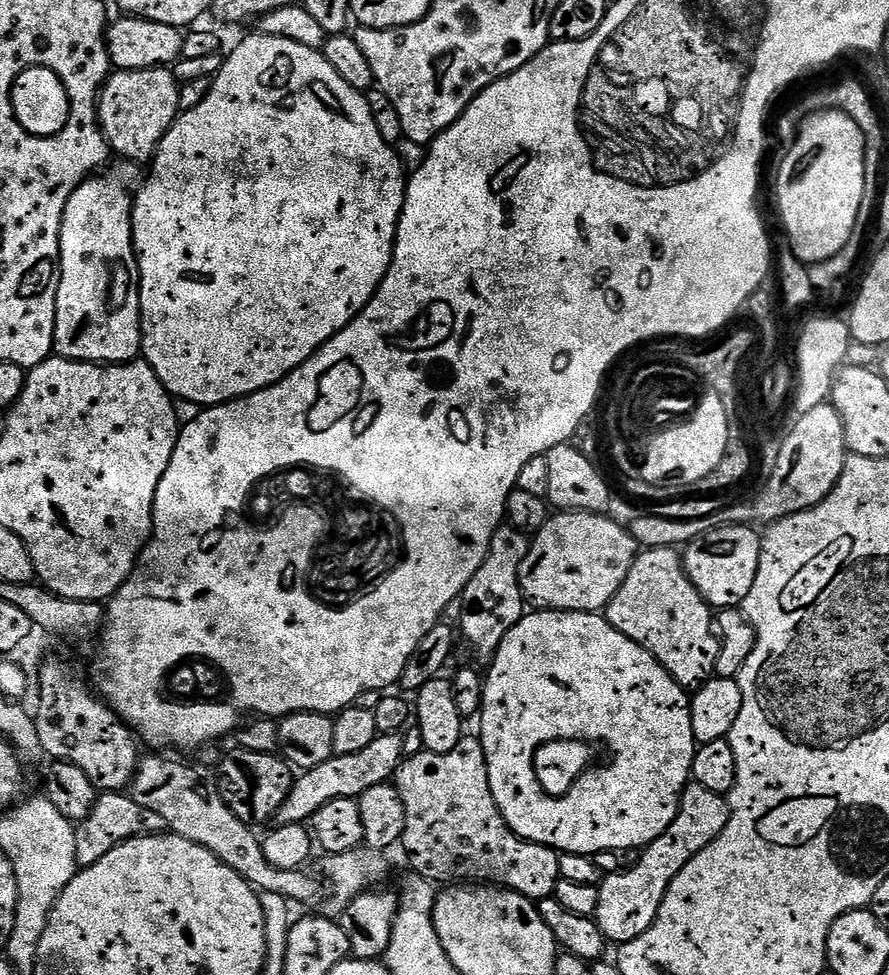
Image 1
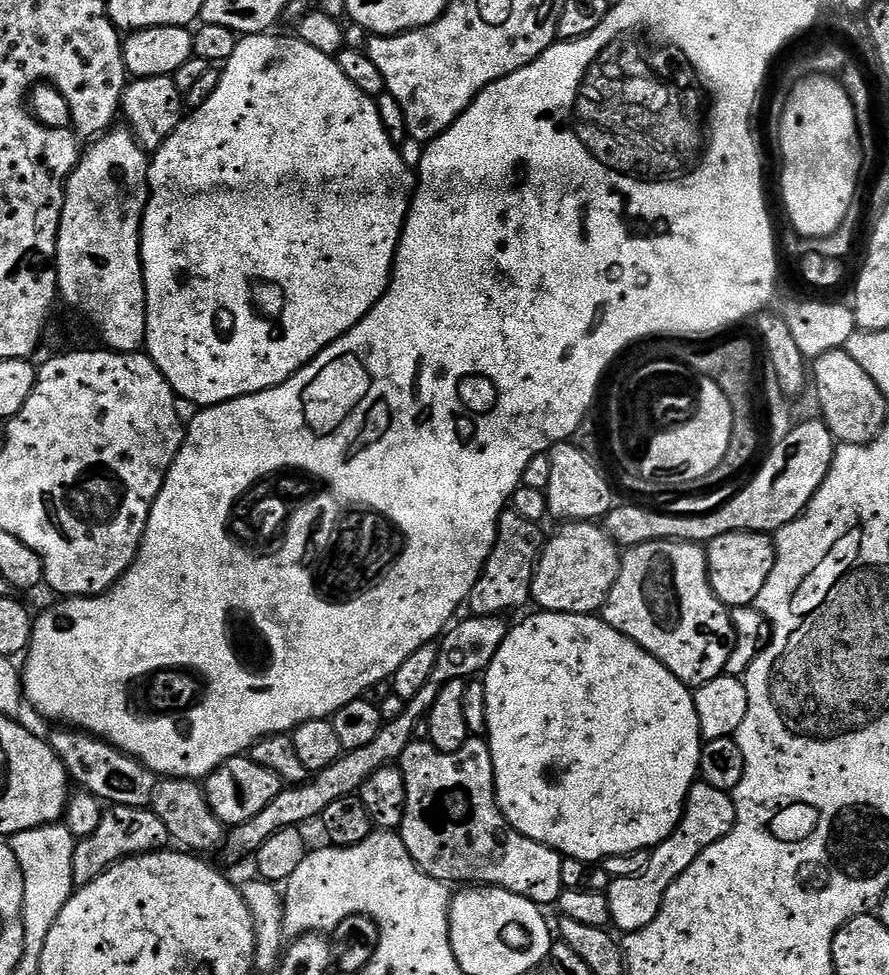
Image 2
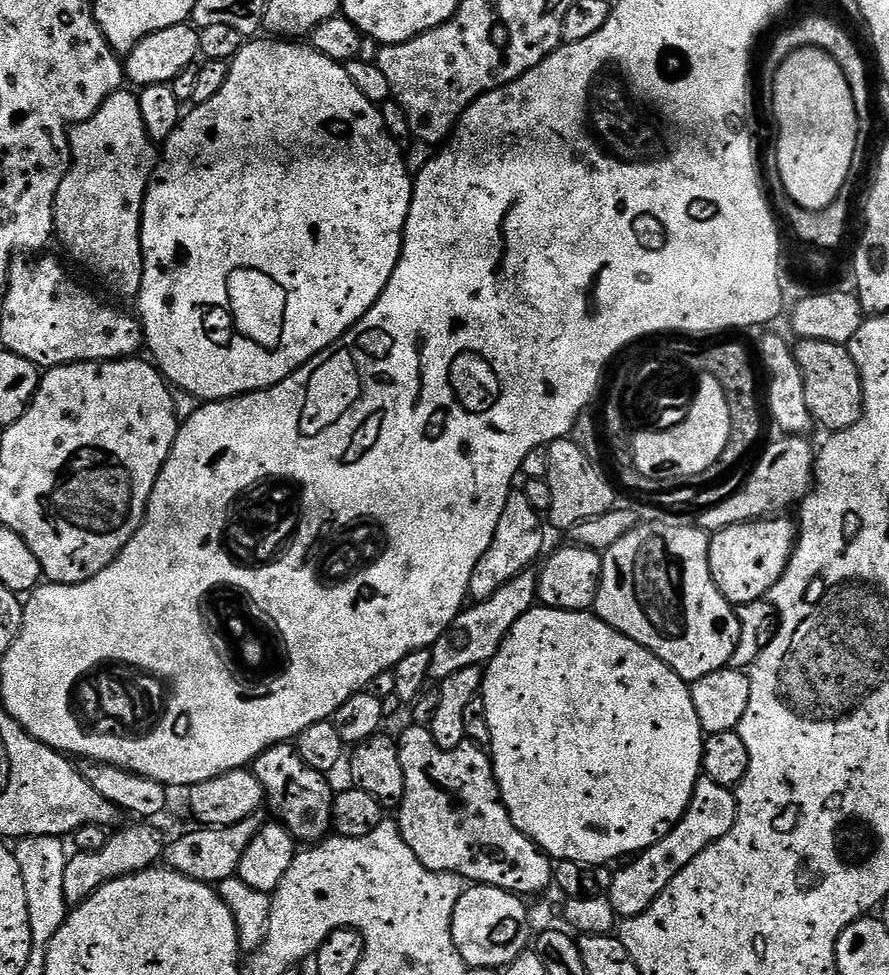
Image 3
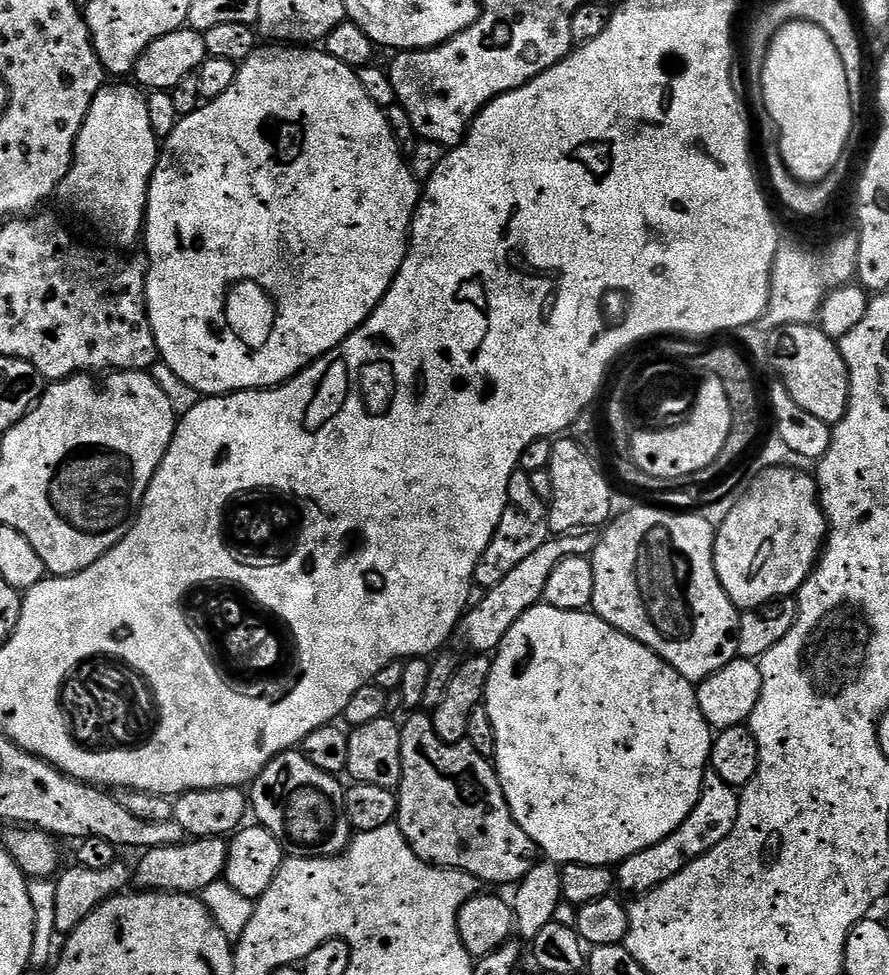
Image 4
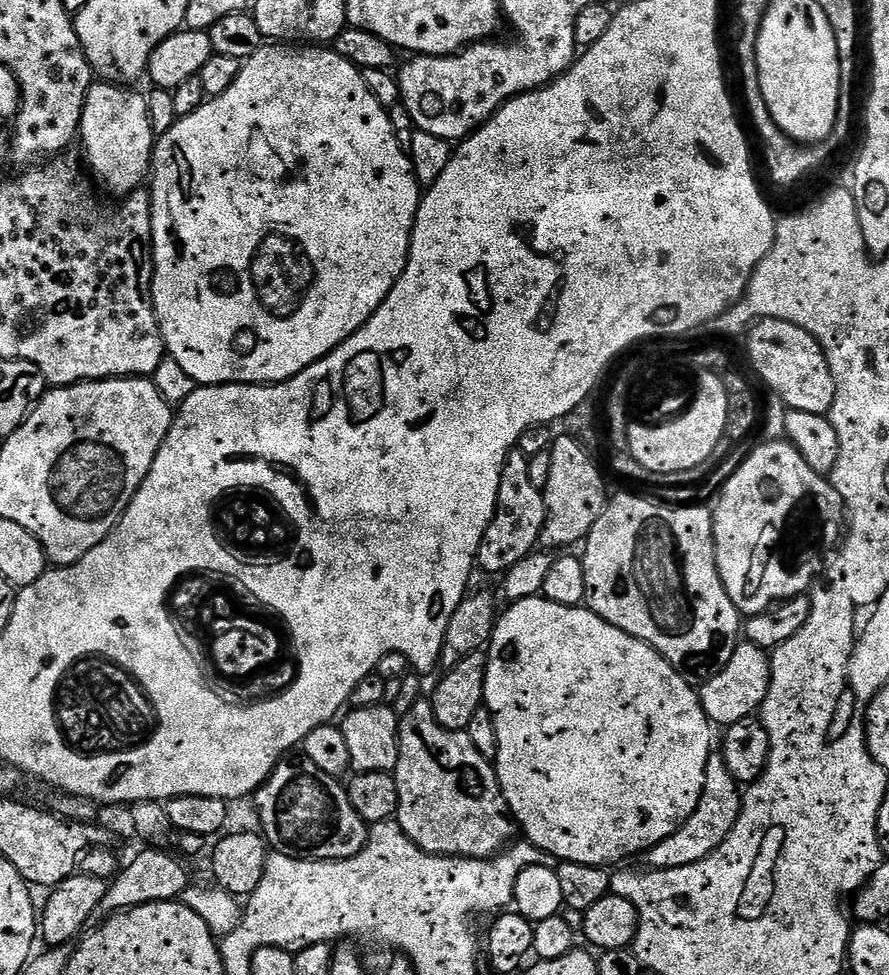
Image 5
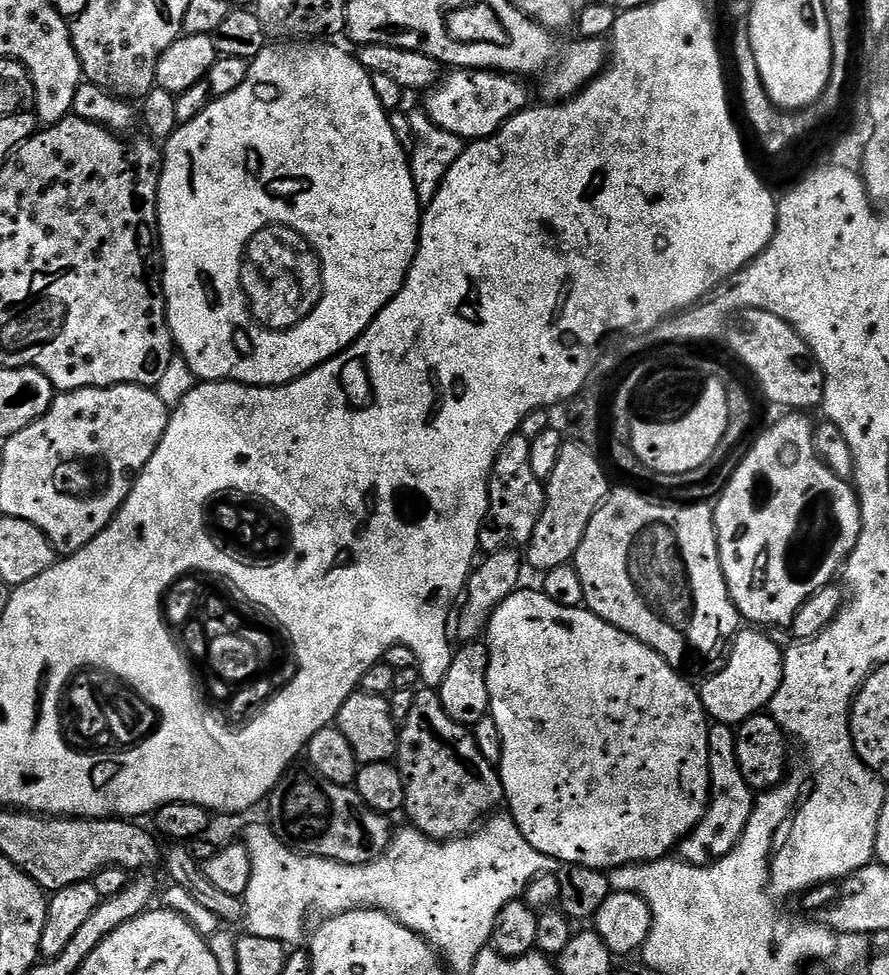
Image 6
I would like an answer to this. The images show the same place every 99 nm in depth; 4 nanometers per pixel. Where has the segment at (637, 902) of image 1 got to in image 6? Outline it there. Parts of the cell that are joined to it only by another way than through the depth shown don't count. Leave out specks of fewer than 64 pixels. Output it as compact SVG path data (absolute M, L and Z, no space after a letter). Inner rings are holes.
M708 725L708 807L704 810L704 817L698 822L695 830L678 845L678 856L694 866L706 866L718 862L742 838L746 830L746 822L750 822L752 805L754 803L754 789L742 778L742 770L736 761L736 734L733 725Z

